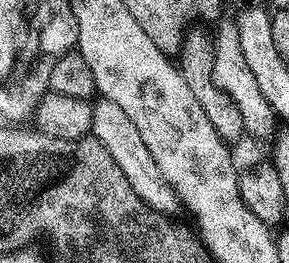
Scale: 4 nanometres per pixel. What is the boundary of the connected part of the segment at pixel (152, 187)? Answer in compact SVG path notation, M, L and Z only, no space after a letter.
M99 98L97 102L98 104L95 102L92 107L93 130L103 131L102 143L106 146L105 154L110 155L114 165L122 170L124 177L128 177L128 185L132 185L139 199L143 199L149 207L157 211L174 213L174 210L179 210L178 194L172 189L172 185L168 185L156 161L152 161L152 153L148 153L148 145L144 145L144 137L140 137L140 129L136 129L136 125L130 123L128 113L124 113L120 105L110 103L106 99Z

